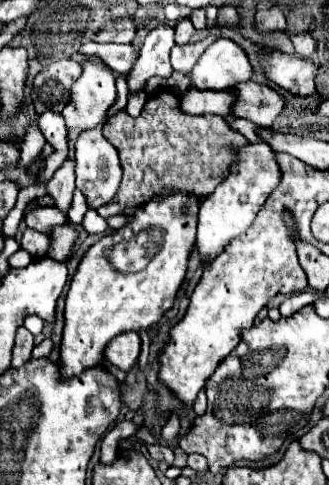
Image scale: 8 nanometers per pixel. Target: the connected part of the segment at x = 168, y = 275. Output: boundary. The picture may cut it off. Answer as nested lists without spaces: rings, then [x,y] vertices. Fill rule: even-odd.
[[[164,192],[162,196],[152,198],[140,210],[136,210],[130,224],[116,230],[114,234],[102,236],[96,244],[88,248],[88,252],[78,264],[66,298],[58,362],[60,376],[72,378],[84,372],[86,368],[104,366],[104,350],[112,342],[112,338],[126,332],[148,330],[172,306],[174,296],[186,274],[188,256],[196,242],[198,202],[198,198],[194,198],[192,194],[188,196],[186,192]],[[152,224],[158,224],[164,230],[162,246],[142,272],[120,274],[112,266],[108,266],[104,258],[104,248],[116,244],[122,238],[128,240]]]

